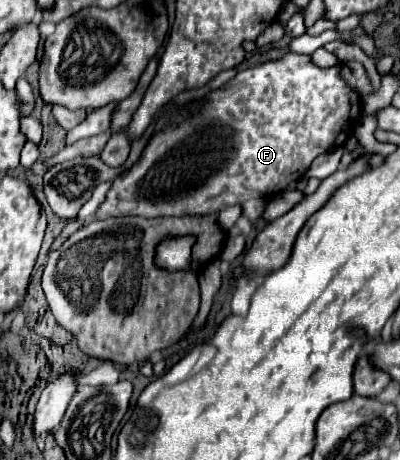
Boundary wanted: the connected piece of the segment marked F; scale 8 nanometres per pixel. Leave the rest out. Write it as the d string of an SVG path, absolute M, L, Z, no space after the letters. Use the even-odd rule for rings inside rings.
M285 53L283 57L279 59L273 59L273 61L267 61L267 63L261 63L261 65L255 65L255 67L249 67L249 69L243 69L239 71L225 87L223 87L223 95L221 95L221 89L217 91L211 91L207 97L205 97L205 109L201 107L199 113L191 115L185 123L177 125L177 127L167 127L159 133L155 133L139 163L135 163L129 171L123 173L123 177L117 177L107 193L107 199L105 203L99 207L97 211L97 219L105 219L107 215L145 215L145 217L165 217L165 215L183 215L183 213L191 213L191 215L207 215L207 213L213 213L221 207L221 203L227 203L227 205L235 205L239 203L243 207L243 215L249 219L249 221L255 221L263 209L265 209L265 199L287 189L291 183L299 181L307 169L311 167L313 159L321 153L327 153L327 151L333 151L333 149L339 149L355 131L355 127L359 125L361 121L361 99L359 99L359 93L341 77L341 67L339 65L333 65L329 69L323 69L323 67L317 67L311 59L311 55L299 55L299 53Z

